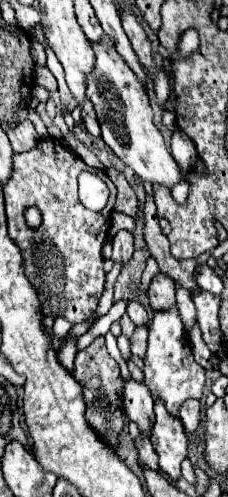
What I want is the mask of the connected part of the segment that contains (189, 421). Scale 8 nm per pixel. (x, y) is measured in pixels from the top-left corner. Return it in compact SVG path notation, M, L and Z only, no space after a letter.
M187 400L181 406L179 418L181 418L181 422L183 422L183 426L187 428L189 434L197 432L199 424L201 424L201 402L199 400Z

